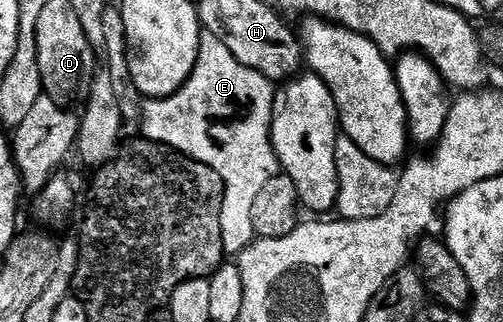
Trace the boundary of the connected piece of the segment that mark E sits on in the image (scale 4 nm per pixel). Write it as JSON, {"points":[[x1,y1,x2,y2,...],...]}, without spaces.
{"points":[[203,31,199,35,199,50,197,51,197,63,193,71,179,90,168,97,153,97,144,100,142,136,148,141,156,141,167,145,171,149,183,153,186,157,192,157,195,161,205,162,215,176,221,182,221,200,219,203,219,218,221,219,221,239,223,240,223,252,227,255,238,255,256,240,253,231,251,212,253,211,253,199,257,199,261,187,269,183,269,179,280,176,279,160,275,154,275,148,271,142,271,120,275,118,275,94,276,86,265,75,245,67,245,63,237,63,217,39,217,35]]}

